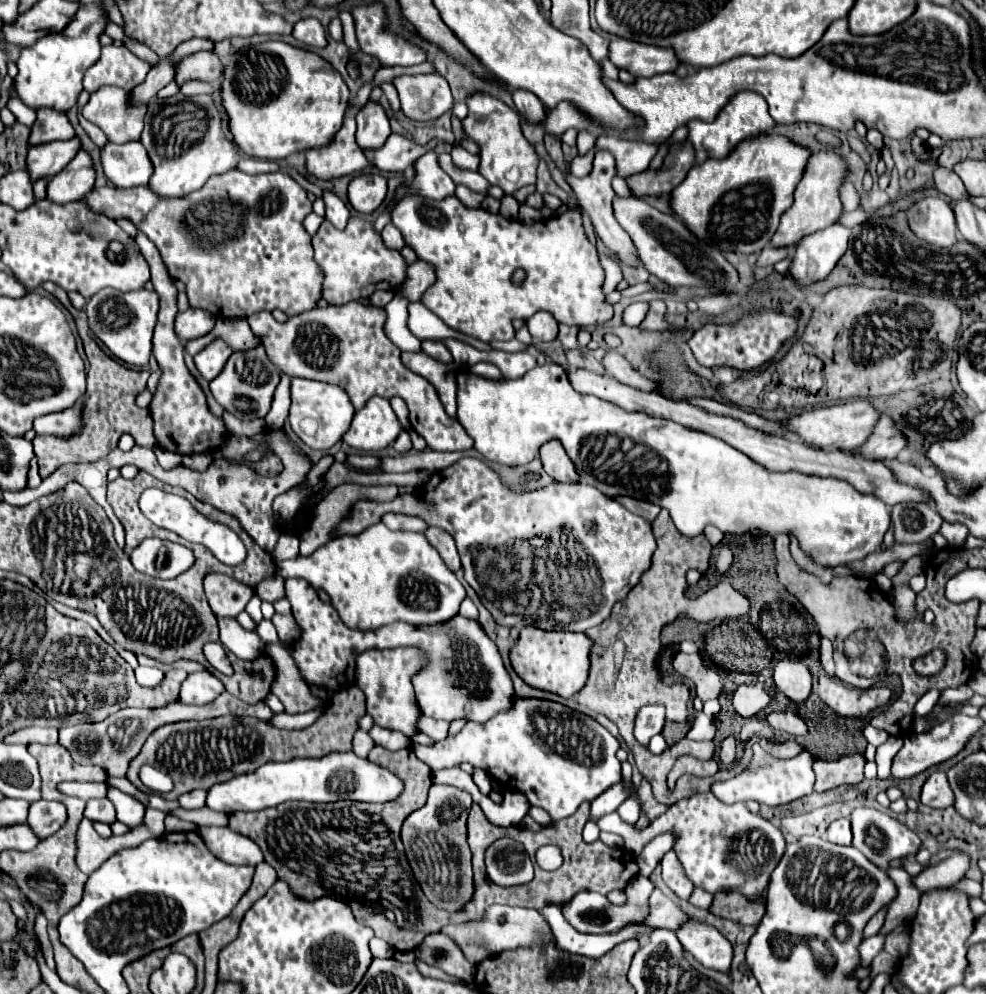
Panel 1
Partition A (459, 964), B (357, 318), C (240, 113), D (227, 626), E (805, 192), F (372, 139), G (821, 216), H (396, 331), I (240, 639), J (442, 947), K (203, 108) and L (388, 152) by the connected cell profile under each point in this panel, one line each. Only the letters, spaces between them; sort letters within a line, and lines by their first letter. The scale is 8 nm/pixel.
A J
B
C
D I
E G
F
H
K
L

